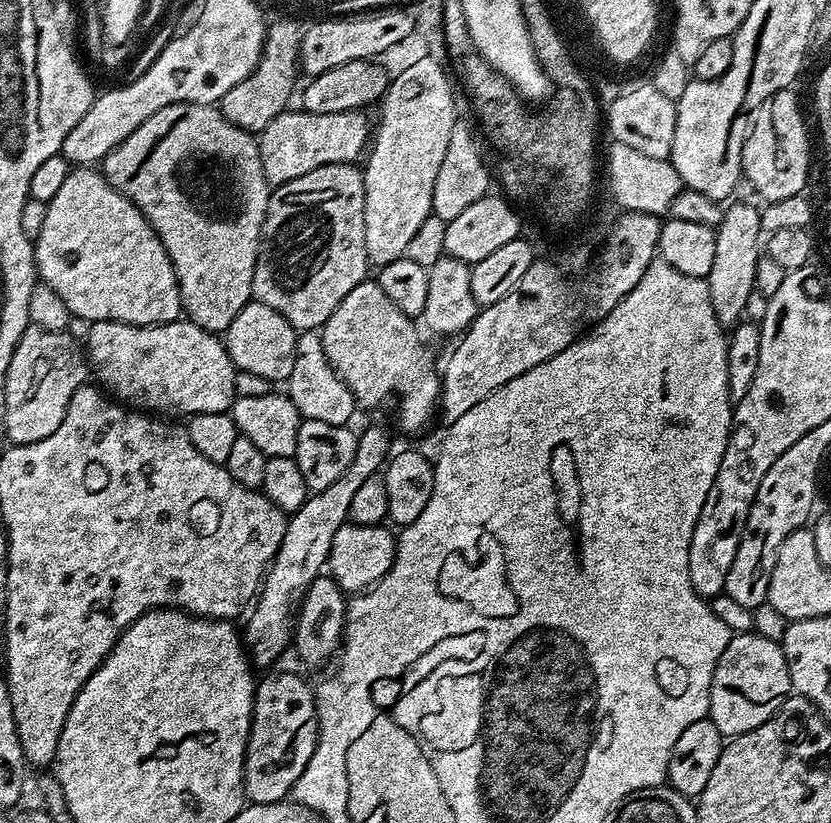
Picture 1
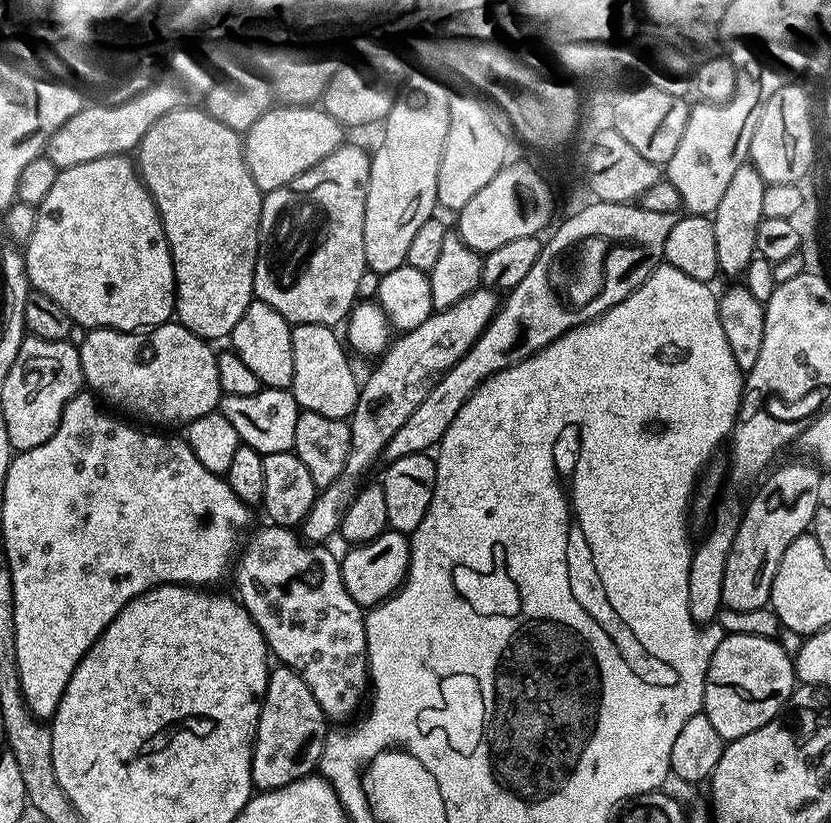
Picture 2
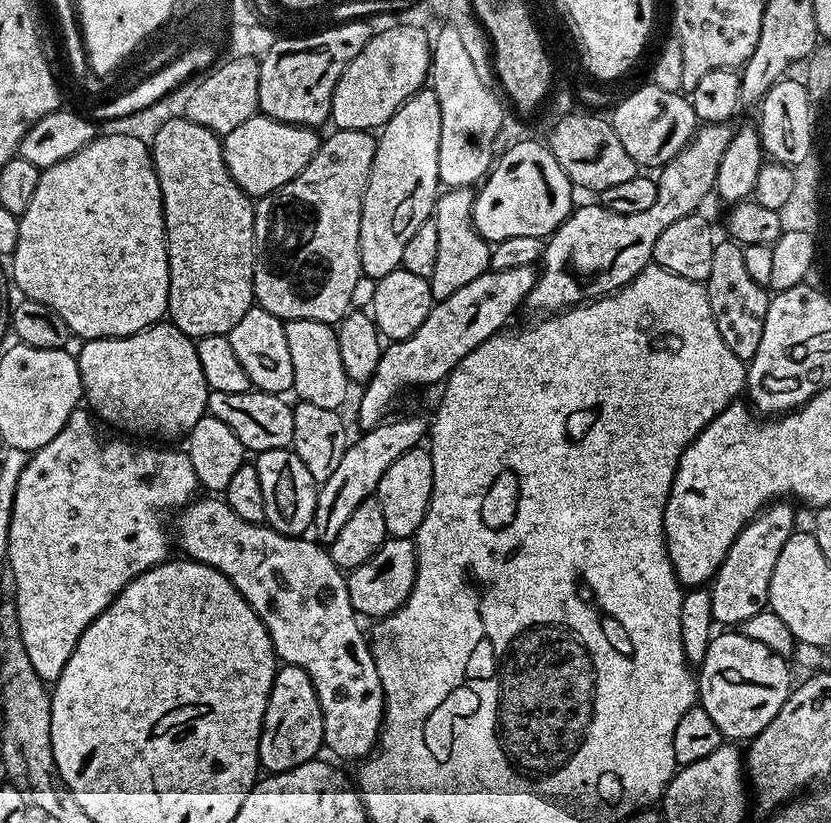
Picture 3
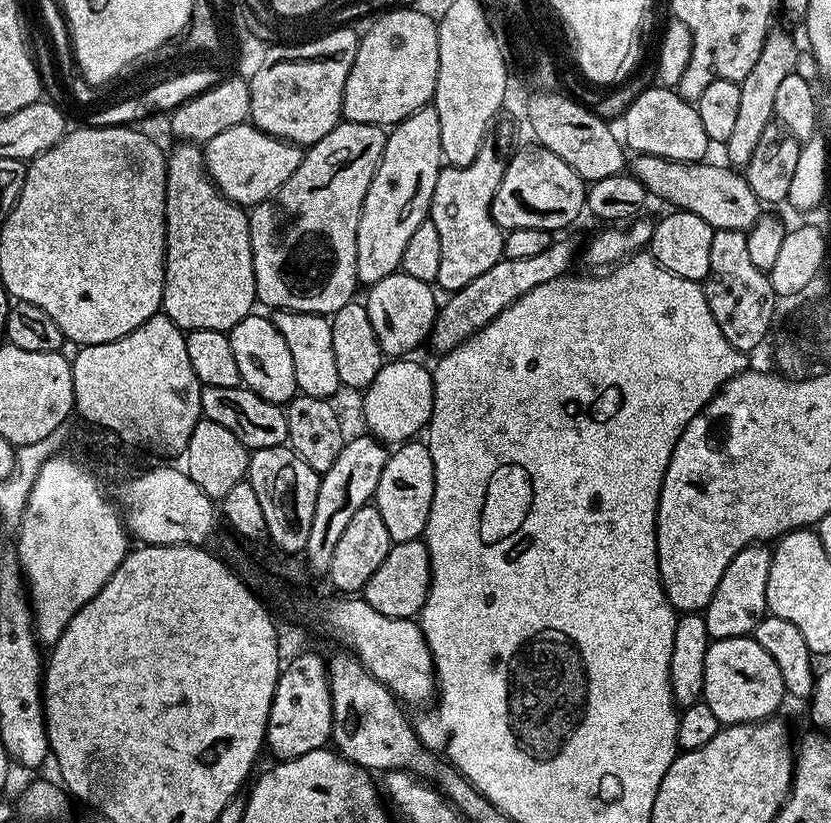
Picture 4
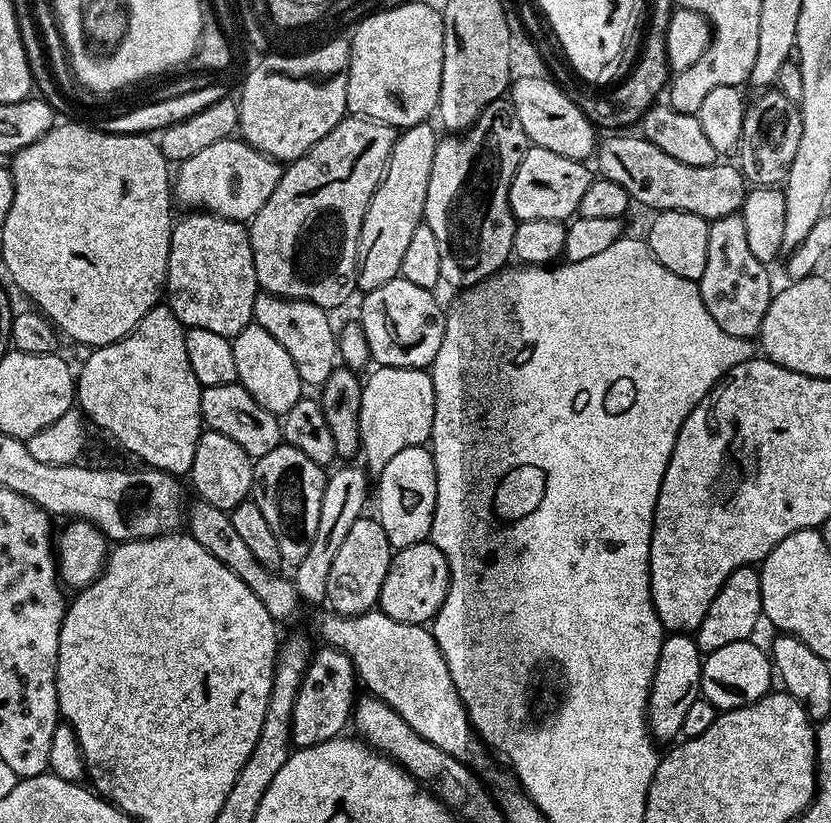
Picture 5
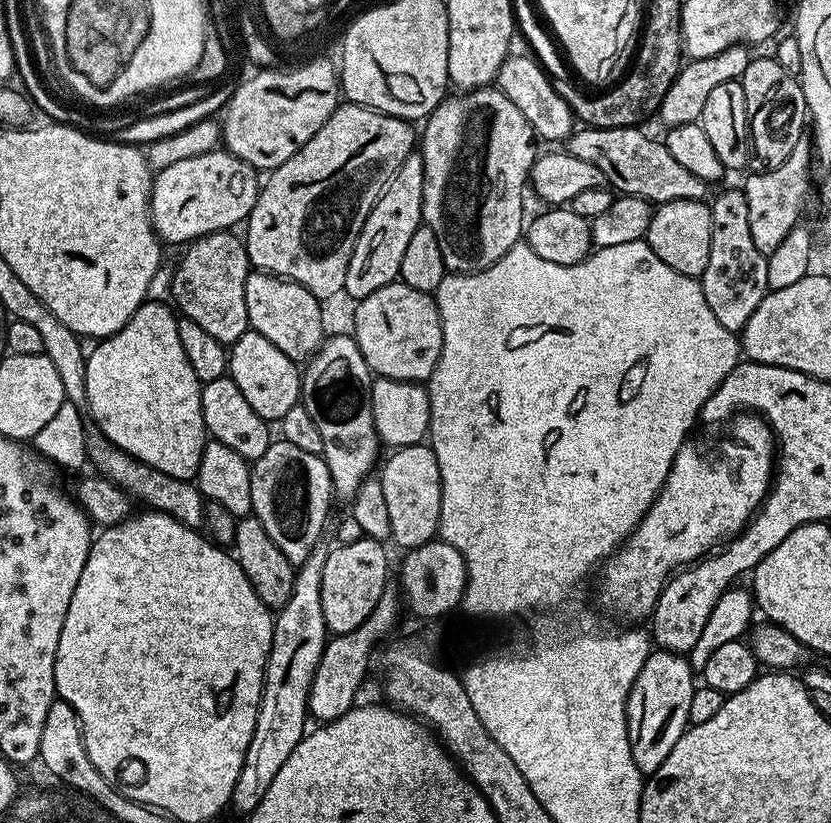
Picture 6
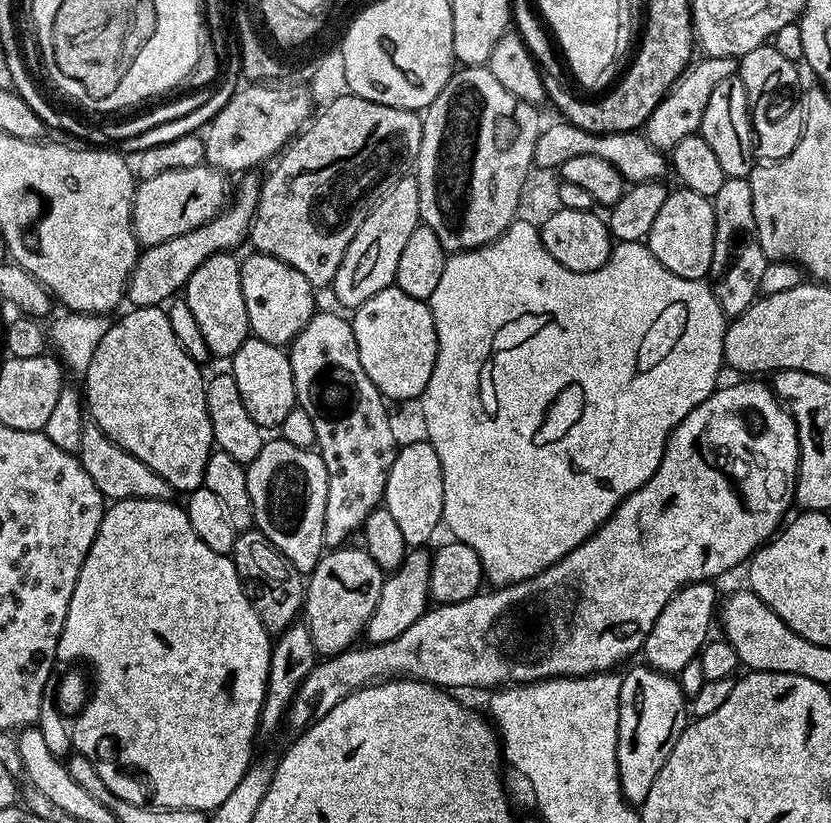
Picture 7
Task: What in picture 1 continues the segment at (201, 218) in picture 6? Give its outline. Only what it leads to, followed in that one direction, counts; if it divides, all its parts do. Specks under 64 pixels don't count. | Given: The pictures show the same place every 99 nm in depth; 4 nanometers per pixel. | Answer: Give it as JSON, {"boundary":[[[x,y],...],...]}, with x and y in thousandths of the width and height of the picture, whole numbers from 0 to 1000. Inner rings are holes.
{"boundary":[[[344,134],[335,139],[316,160],[312,162],[313,204],[324,225],[343,224],[383,202],[421,199],[439,188],[445,175],[445,156],[437,135],[407,139],[378,139],[365,134]],[[439,179],[439,180],[438,180]]]}

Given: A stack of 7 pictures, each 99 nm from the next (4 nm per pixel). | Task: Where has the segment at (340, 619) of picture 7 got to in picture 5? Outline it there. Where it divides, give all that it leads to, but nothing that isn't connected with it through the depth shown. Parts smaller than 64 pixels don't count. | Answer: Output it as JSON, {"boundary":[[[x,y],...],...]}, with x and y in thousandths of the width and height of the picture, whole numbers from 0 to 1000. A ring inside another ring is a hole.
{"boundary":[[[439,625],[428,632],[397,688],[397,707],[392,707],[392,734],[400,738],[396,740],[407,748],[434,748],[437,744],[449,742],[457,733],[460,707],[465,693],[469,693],[473,670],[456,631]]]}

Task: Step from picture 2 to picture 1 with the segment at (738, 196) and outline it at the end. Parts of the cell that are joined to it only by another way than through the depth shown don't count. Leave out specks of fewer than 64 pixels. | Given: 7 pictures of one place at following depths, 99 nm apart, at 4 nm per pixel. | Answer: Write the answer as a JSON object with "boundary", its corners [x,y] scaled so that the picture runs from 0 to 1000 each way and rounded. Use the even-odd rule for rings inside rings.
{"boundary":[[[880,248],[871,253],[870,265],[860,273],[859,318],[850,338],[854,372],[859,372],[859,382],[868,396],[890,392],[898,377],[898,361],[911,349],[910,324],[915,321],[915,311],[917,316],[915,253],[905,248]]]}

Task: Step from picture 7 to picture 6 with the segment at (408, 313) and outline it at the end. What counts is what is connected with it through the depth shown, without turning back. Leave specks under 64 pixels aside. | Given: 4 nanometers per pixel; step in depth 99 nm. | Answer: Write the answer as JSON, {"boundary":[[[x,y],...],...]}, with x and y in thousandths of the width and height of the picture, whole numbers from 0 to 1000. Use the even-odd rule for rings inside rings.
{"boundary":[[[473,343],[460,348],[460,352],[450,352],[450,357],[432,366],[427,373],[422,402],[436,435],[443,441],[444,453],[471,462],[516,462],[532,430],[534,409],[529,379],[516,356]]]}

